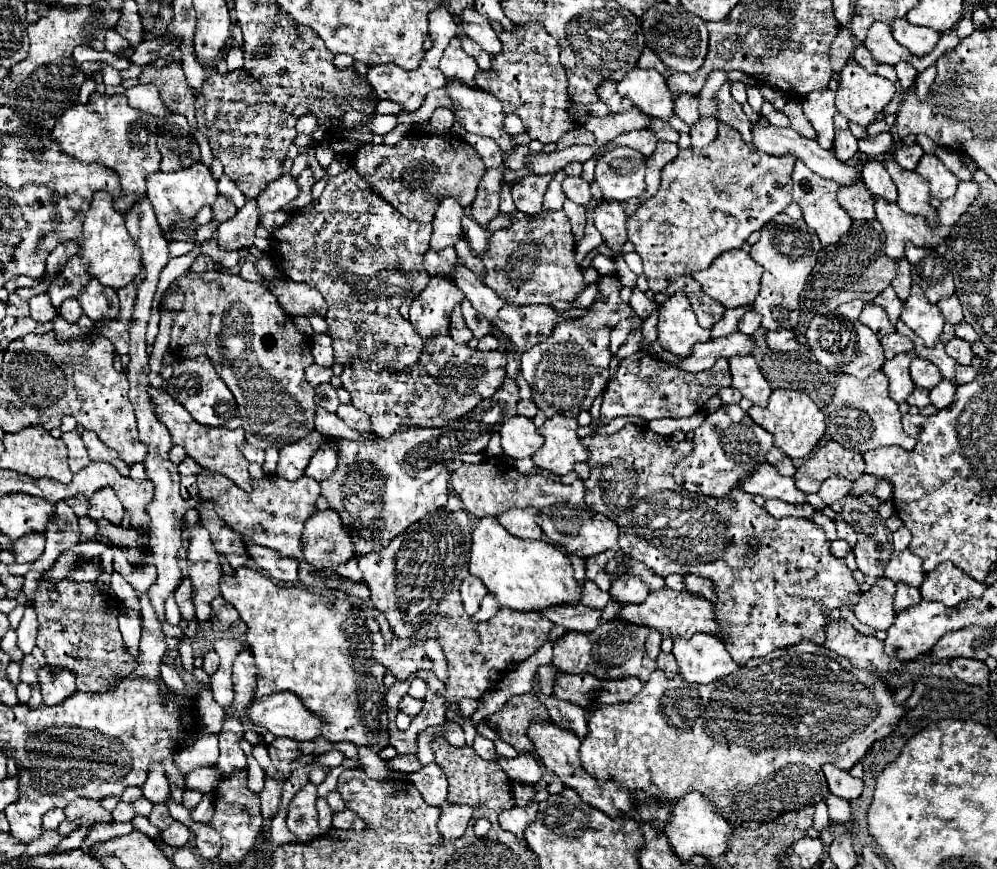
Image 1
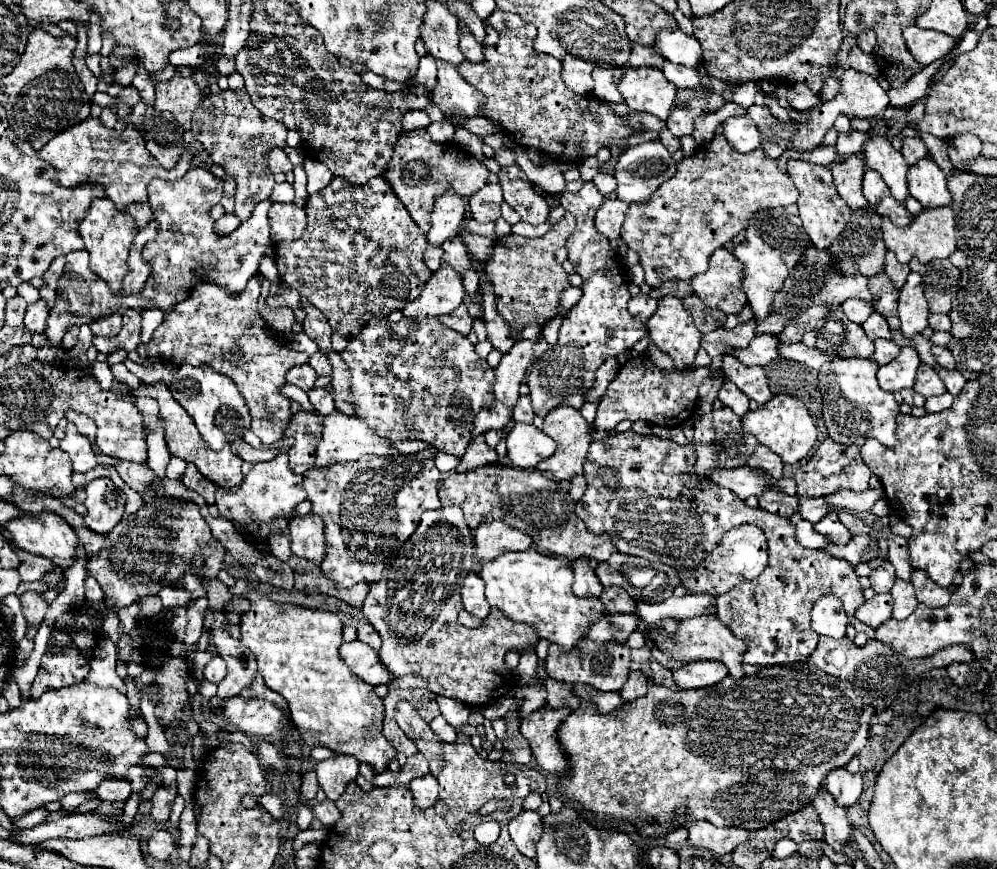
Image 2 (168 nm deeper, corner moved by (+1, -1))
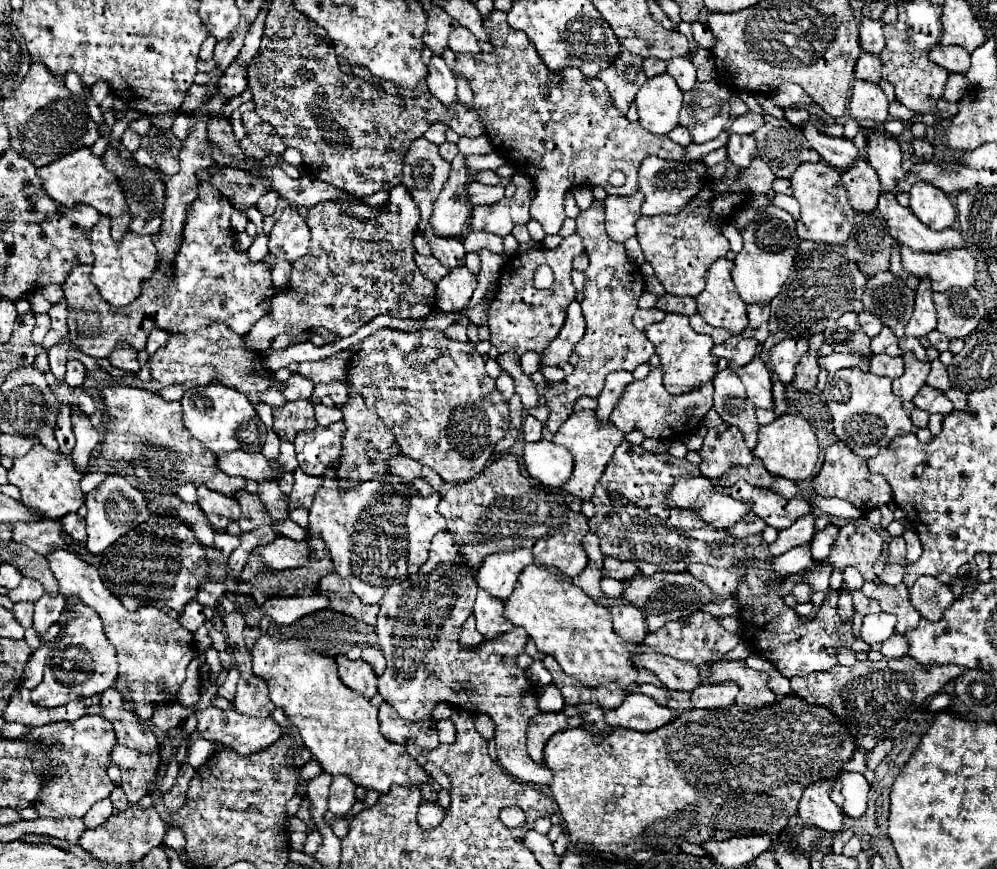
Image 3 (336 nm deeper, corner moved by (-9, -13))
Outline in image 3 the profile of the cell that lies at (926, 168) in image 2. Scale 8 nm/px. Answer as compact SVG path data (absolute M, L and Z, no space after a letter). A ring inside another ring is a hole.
M915 182L909 190L909 208L929 228L943 230L955 220L955 208L947 194L933 184Z

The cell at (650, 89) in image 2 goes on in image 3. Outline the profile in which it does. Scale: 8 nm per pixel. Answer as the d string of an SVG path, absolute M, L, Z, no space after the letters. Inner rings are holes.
M669 74L649 78L635 98L639 124L653 134L669 134L679 124L683 92Z

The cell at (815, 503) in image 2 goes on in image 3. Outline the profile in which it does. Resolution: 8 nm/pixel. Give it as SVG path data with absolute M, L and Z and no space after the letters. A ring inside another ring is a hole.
M813 514L803 516L793 526L779 532L777 540L773 544L769 544L769 552L773 556L785 554L789 548L795 548L799 544L809 542L813 538L813 534L815 534L815 516Z

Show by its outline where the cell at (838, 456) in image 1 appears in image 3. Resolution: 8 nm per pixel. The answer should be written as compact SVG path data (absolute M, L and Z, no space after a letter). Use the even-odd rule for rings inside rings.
M835 442L825 450L823 466L821 466L819 474L813 478L811 484L813 484L815 494L819 494L823 498L835 496L835 498L847 500L863 512L869 512L869 510L879 508L883 504L889 504L893 500L893 492L891 492L889 482L883 476L869 472L869 468L865 464L865 458L853 454L843 442Z

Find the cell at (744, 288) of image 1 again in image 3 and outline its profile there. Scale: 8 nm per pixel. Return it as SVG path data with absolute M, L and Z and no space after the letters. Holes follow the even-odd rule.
M719 258L707 270L705 290L695 298L697 312L709 326L725 328L731 334L741 334L747 328L745 304L731 280L733 262Z

